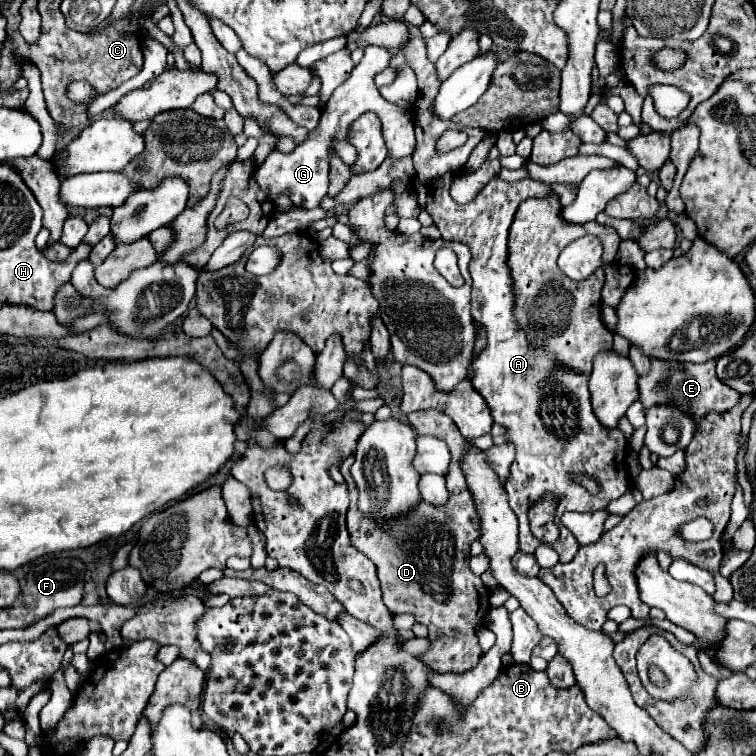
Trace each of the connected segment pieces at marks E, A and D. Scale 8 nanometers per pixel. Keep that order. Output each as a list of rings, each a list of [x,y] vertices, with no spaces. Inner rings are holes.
[[[652,359],[650,371],[640,375],[638,379],[638,391],[640,391],[640,403],[644,409],[658,407],[658,405],[672,405],[678,407],[680,411],[688,413],[696,429],[700,427],[700,421],[708,413],[728,413],[740,403],[740,393],[732,391],[732,387],[724,385],[716,377],[716,361],[706,361],[706,363],[680,363],[680,361],[662,361],[662,359]]]
[[[409,41],[402,49],[408,65],[418,77],[418,99],[410,109],[416,129],[416,201],[418,207],[428,211],[434,219],[434,225],[446,241],[462,241],[472,249],[470,273],[472,273],[472,317],[476,325],[486,331],[486,347],[472,361],[472,385],[486,399],[492,417],[496,423],[502,423],[508,429],[508,441],[516,445],[516,461],[510,467],[510,477],[504,483],[504,489],[510,495],[510,507],[520,521],[520,551],[532,555],[536,539],[528,529],[528,509],[536,497],[544,493],[558,493],[560,497],[556,523],[560,527],[560,537],[550,547],[560,555],[560,561],[568,563],[574,559],[580,545],[574,535],[562,525],[560,517],[566,511],[592,511],[604,509],[612,499],[622,497],[630,489],[630,477],[626,471],[626,451],[628,441],[618,429],[604,427],[590,405],[588,391],[588,373],[566,367],[554,359],[552,353],[534,347],[528,343],[524,329],[514,317],[514,285],[508,267],[508,229],[514,219],[514,213],[520,201],[528,197],[544,197],[550,193],[550,185],[540,181],[522,179],[508,183],[500,177],[492,177],[480,193],[466,205],[456,203],[450,197],[452,179],[458,171],[464,169],[472,141],[476,135],[486,135],[484,129],[468,129],[468,141],[438,157],[434,151],[436,139],[448,129],[460,129],[452,121],[442,121],[432,111],[432,103],[440,89],[440,79],[436,75],[434,63],[428,59],[424,41]],[[582,471],[594,475],[600,485],[600,497],[590,497],[586,489],[572,483],[568,473]]]
[[[438,409],[410,413],[408,421],[418,435],[434,435],[446,441],[452,451],[452,463],[446,477],[446,487],[450,491],[448,507],[444,511],[436,511],[436,507],[420,503],[410,515],[386,525],[384,529],[378,529],[356,509],[356,485],[352,477],[346,479],[342,473],[350,493],[350,509],[346,513],[350,543],[378,567],[378,579],[382,583],[384,603],[388,609],[394,615],[412,613],[418,623],[428,627],[432,649],[420,659],[426,661],[436,673],[464,673],[482,657],[476,631],[480,625],[484,625],[486,611],[482,611],[480,597],[482,593],[490,593],[482,585],[480,577],[468,567],[470,543],[480,537],[478,515],[474,511],[466,479],[458,467],[458,459],[466,451],[468,443],[460,435],[454,421]]]

